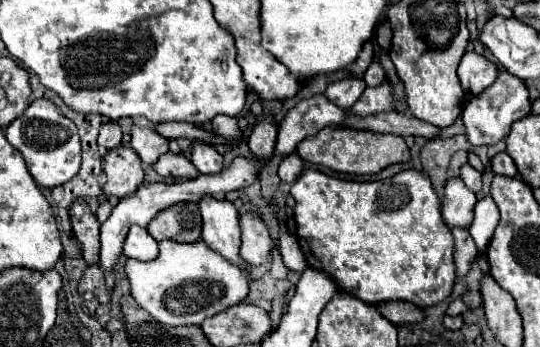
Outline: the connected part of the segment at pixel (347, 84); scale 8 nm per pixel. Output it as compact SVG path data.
M347 77L347 79L341 79L341 81L335 81L327 87L325 95L339 107L347 109L351 107L359 97L361 93L365 91L365 81L363 79L357 79L357 77Z

